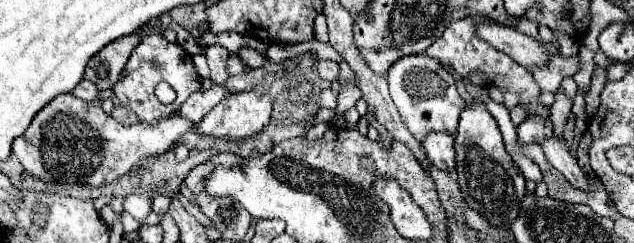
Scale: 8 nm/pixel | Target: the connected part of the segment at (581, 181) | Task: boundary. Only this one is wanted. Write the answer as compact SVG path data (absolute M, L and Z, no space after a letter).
M556 135L546 137L546 139L542 141L542 149L544 149L550 165L556 167L556 169L568 179L568 183L570 183L572 187L584 189L584 191L590 189L590 187L588 187L590 181L588 181L586 173L578 167L576 159L568 153L568 145L566 145L564 141L560 141Z

